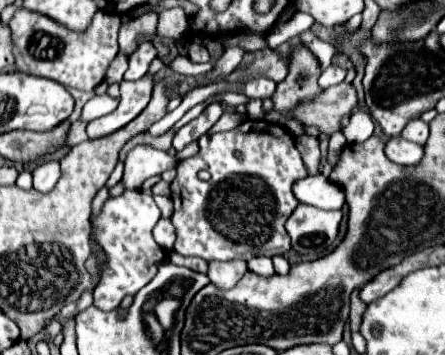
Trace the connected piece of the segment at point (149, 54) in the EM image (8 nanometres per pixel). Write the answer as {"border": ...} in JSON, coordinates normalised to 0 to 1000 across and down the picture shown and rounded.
{"border":[[[312,130],[294,158],[290,158],[290,192],[281,203],[281,225],[312,225],[330,208],[339,169],[353,158],[344,146],[344,130]]]}

